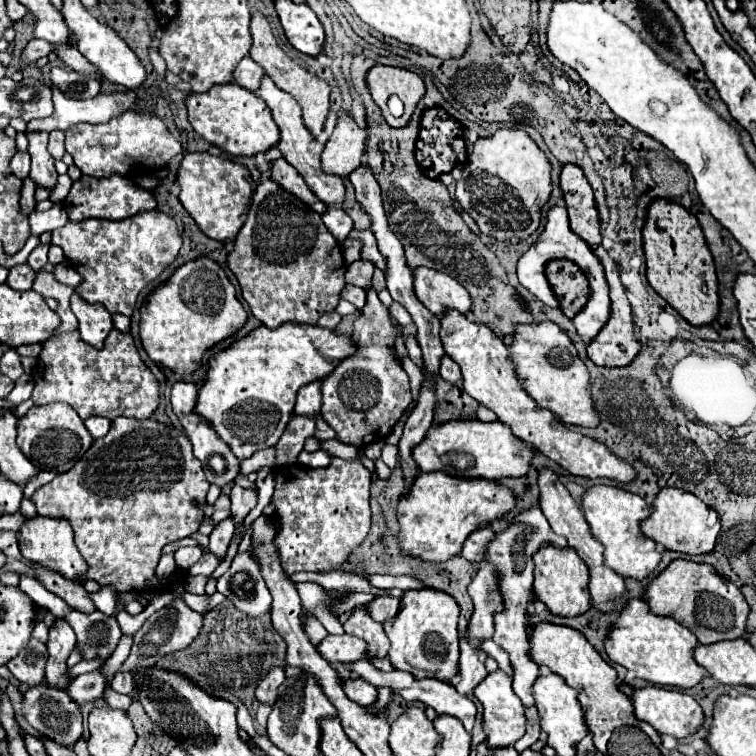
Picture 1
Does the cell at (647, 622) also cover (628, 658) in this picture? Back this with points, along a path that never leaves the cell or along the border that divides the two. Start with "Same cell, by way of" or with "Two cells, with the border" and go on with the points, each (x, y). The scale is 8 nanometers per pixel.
Same cell, by way of (626, 641)

